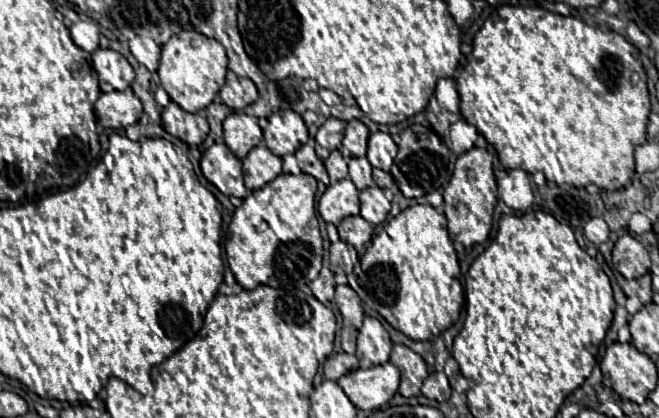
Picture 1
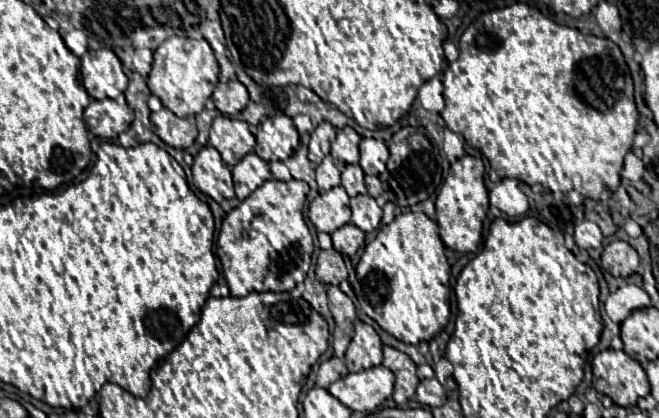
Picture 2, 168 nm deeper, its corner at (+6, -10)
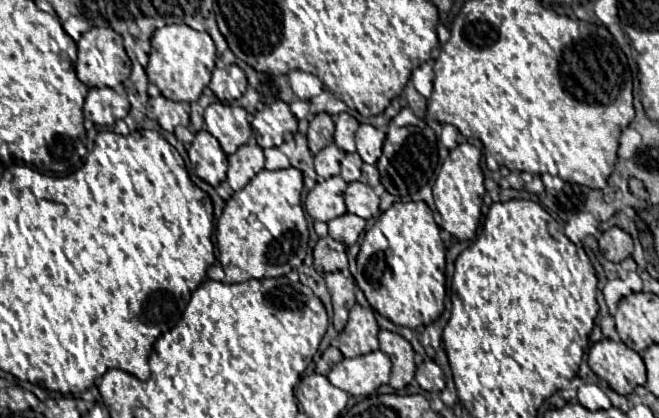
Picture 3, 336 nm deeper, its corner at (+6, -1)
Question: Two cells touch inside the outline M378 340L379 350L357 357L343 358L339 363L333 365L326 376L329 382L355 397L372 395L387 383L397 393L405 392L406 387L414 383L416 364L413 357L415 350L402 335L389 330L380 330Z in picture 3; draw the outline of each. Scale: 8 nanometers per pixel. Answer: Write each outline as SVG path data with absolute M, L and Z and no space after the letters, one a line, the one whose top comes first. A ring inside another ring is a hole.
M380 330L378 340L379 350L389 356L392 364L389 385L397 393L403 393L408 385L414 383L415 350L402 335L389 330Z
M376 350L357 357L343 358L333 365L326 377L348 395L364 397L390 383L391 368L389 356Z

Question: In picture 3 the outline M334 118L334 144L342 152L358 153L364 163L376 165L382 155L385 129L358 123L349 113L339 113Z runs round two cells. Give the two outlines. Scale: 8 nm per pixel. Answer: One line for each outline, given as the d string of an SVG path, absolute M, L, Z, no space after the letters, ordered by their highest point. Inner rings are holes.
M341 112L333 118L335 125L334 144L342 152L356 152L355 133L360 123L347 112Z
M360 124L355 133L356 153L364 163L376 165L382 155L382 145L385 141L385 129L373 125Z

